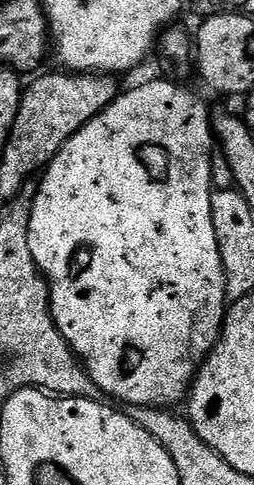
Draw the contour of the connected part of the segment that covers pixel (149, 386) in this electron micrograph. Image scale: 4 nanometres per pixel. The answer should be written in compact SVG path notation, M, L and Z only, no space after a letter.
M168 77L152 79L133 91L117 94L116 100L102 113L98 113L44 168L38 179L36 200L30 217L30 253L48 280L48 295L52 299L52 316L56 328L84 364L88 376L109 400L121 399L124 405L135 407L171 408L172 403L183 404L196 382L196 373L205 357L220 339L220 329L226 314L224 293L224 266L218 249L212 220L212 157L214 136L210 110L192 91Z

